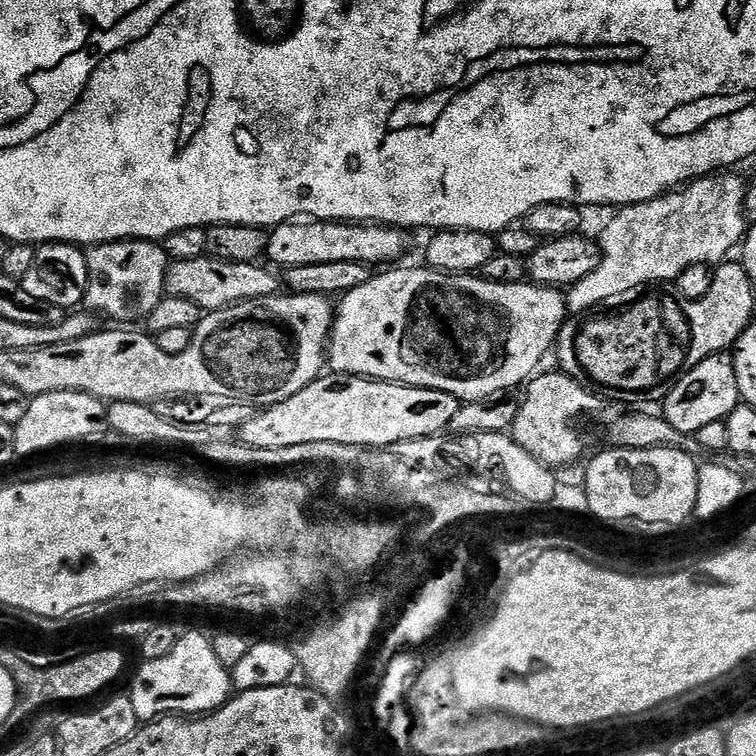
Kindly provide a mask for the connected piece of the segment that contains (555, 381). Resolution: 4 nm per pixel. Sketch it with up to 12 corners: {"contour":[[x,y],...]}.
{"contour":[[553,370],[527,385],[510,435],[544,465],[581,459],[595,391]]}

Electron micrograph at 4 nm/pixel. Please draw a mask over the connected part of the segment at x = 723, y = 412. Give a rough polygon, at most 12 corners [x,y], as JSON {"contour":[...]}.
{"contour":[[727,355],[706,358],[662,400],[674,430],[724,421],[741,398]]}

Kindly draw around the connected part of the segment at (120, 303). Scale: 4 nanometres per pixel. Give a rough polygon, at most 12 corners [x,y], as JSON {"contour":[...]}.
{"contour":[[155,240],[87,249],[84,304],[121,325],[166,296]]}

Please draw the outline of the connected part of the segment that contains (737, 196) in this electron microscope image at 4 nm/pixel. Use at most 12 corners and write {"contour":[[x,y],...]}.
{"contour":[[701,176],[623,205],[569,313],[723,261],[746,180]]}

